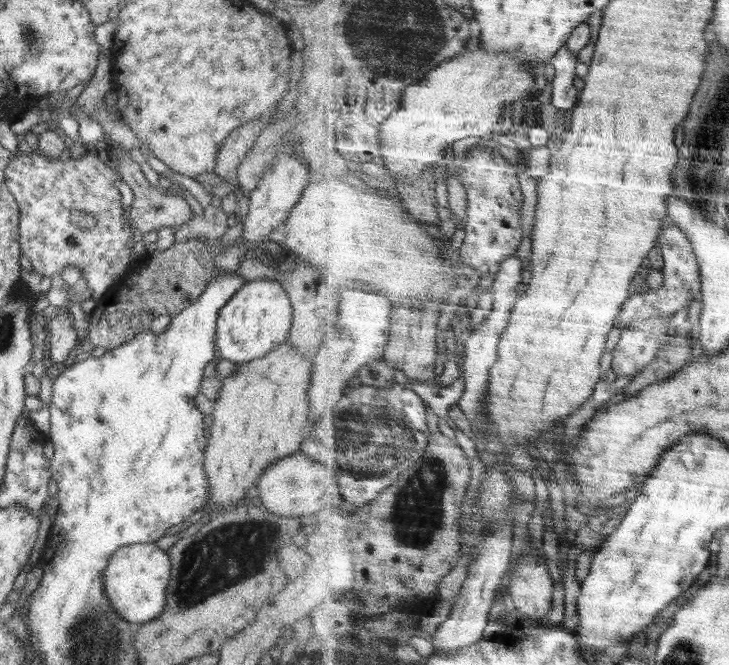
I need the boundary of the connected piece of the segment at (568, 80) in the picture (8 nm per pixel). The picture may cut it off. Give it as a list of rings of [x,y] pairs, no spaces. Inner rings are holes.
[[[567,44],[560,53],[553,58],[552,63],[556,68],[556,77],[553,82],[552,102],[566,110],[576,108],[581,99],[581,91],[576,88],[576,66],[578,59],[575,52]]]

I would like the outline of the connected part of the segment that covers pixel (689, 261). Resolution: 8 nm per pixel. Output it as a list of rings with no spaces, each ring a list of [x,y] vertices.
[[[671,222],[662,230],[659,239],[663,250],[665,266],[662,271],[665,274],[664,284],[657,290],[649,290],[644,295],[631,295],[626,301],[624,310],[620,314],[617,324],[621,324],[621,329],[626,331],[632,328],[638,321],[650,321],[652,319],[670,319],[672,314],[683,311],[690,307],[692,301],[700,297],[703,290],[702,267],[700,266],[697,254],[694,250],[692,240],[686,236],[686,232],[680,228],[676,222]]]

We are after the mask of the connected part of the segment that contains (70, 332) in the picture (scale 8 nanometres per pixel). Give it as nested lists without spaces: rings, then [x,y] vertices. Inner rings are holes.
[[[62,312],[48,321],[51,362],[64,362],[71,352],[78,352],[78,335],[72,324],[70,312]]]

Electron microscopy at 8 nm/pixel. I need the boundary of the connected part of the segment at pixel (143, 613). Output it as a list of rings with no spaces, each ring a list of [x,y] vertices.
[[[138,543],[115,550],[103,570],[103,587],[111,607],[126,622],[148,622],[156,618],[166,604],[171,560],[155,543]]]

